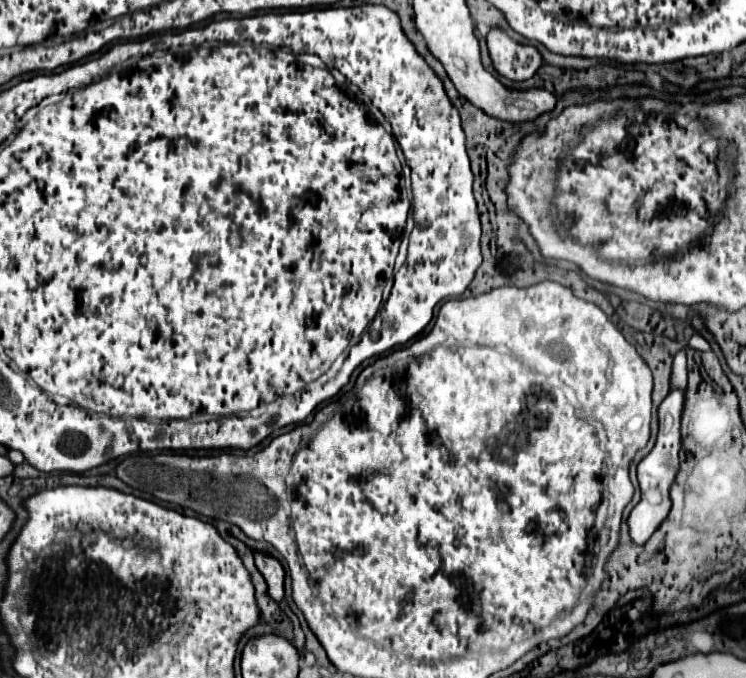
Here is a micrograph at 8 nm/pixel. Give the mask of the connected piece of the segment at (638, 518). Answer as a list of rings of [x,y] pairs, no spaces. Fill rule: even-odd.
[[[669,393],[663,403],[659,405],[659,437],[651,453],[637,465],[637,477],[641,487],[641,501],[633,507],[627,525],[629,525],[629,537],[635,545],[645,545],[647,539],[653,535],[653,531],[661,525],[661,521],[667,517],[671,509],[669,499],[669,487],[675,479],[675,473],[679,471],[679,449],[681,449],[681,435],[679,435],[679,423],[681,423],[681,411],[683,411],[683,393]]]

